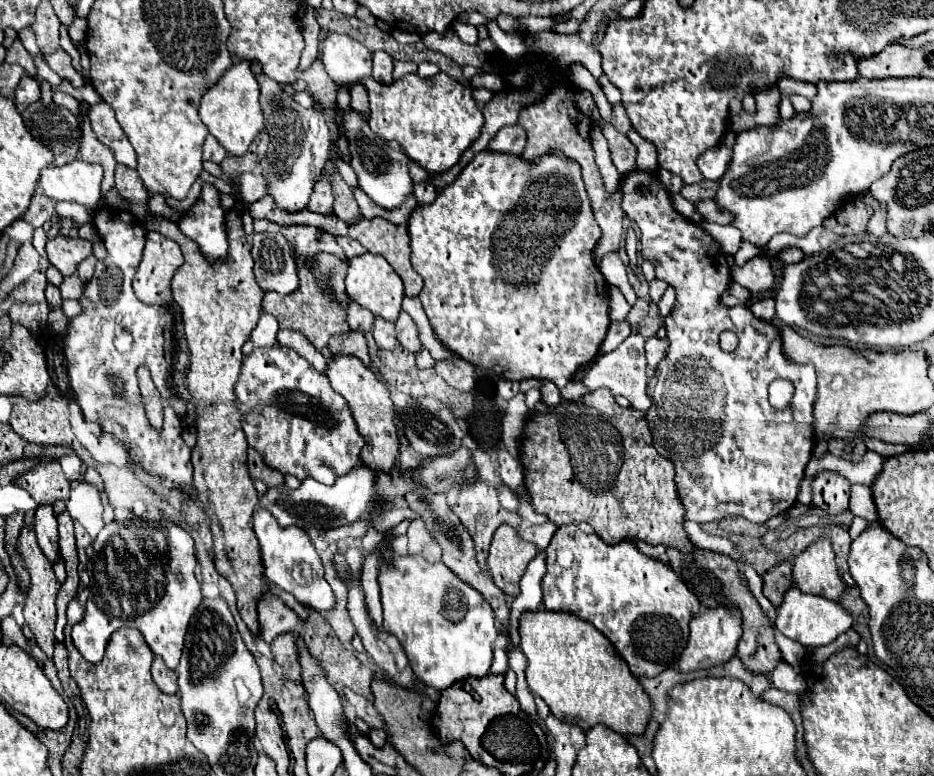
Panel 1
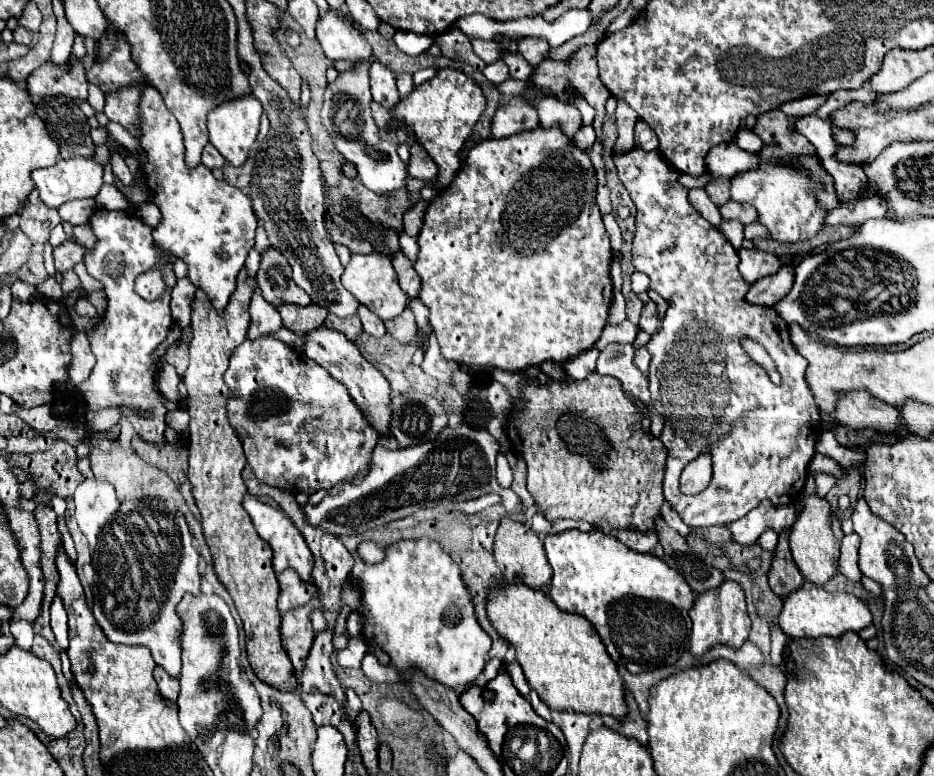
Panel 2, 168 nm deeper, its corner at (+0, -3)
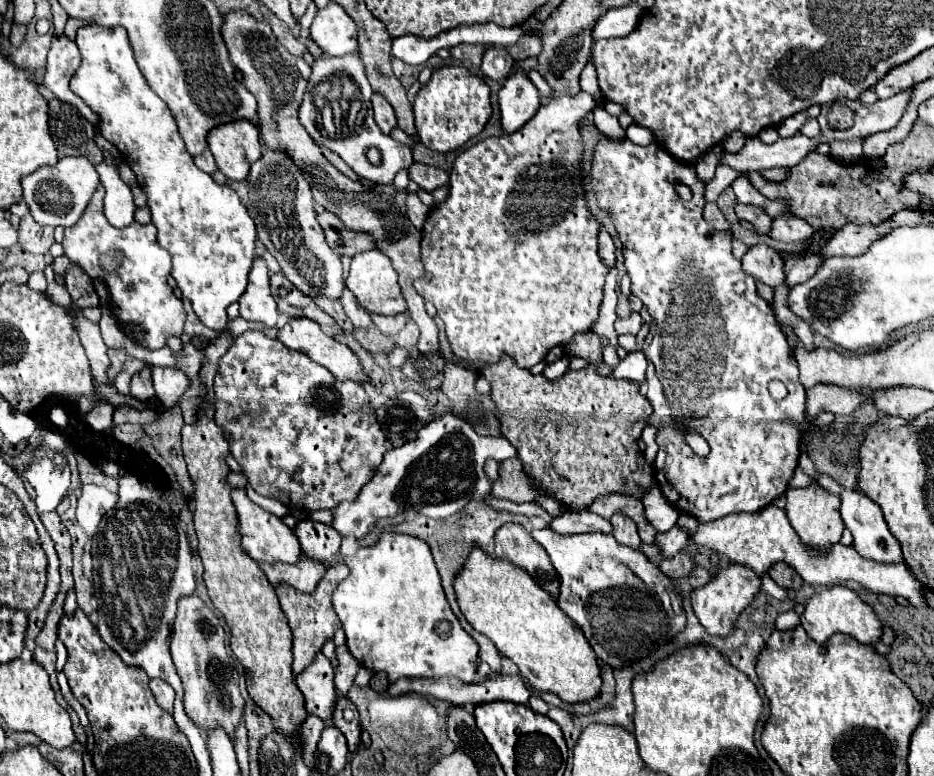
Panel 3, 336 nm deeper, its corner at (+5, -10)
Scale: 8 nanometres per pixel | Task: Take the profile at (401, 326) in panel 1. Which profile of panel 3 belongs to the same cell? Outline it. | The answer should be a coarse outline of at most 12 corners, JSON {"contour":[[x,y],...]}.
{"contour":[[370,314],[382,334],[398,334],[408,314]]}

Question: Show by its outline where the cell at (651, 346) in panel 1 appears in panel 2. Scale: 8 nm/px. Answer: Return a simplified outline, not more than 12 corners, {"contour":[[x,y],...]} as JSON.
{"contour":[[647,347],[635,351],[635,365],[647,373],[651,355]]}

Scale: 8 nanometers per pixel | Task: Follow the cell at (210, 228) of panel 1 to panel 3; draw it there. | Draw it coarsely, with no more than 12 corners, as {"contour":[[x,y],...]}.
{"contour":[[124,28],[78,30],[72,92],[146,192],[204,326],[248,286],[254,220],[196,168]]}

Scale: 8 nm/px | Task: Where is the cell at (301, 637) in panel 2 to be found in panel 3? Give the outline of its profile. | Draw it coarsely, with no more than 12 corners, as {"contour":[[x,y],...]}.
{"contour":[[340,562],[312,594],[276,588],[292,628],[292,670],[312,664],[340,628],[332,592],[346,576]]}

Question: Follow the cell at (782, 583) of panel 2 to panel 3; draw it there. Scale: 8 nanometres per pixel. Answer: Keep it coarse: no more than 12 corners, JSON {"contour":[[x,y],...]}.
{"contour":[[784,562],[768,570],[772,580],[784,590],[802,586],[800,574]]}

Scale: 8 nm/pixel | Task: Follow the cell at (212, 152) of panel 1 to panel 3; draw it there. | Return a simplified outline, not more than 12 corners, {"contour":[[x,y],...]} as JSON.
{"contour":[[210,150],[194,158],[196,166],[208,174],[216,170]]}

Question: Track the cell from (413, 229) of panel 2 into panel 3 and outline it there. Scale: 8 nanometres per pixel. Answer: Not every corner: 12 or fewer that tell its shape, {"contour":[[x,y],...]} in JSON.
{"contour":[[416,192],[406,198],[410,222],[420,230],[428,216],[428,206],[420,202]]}

